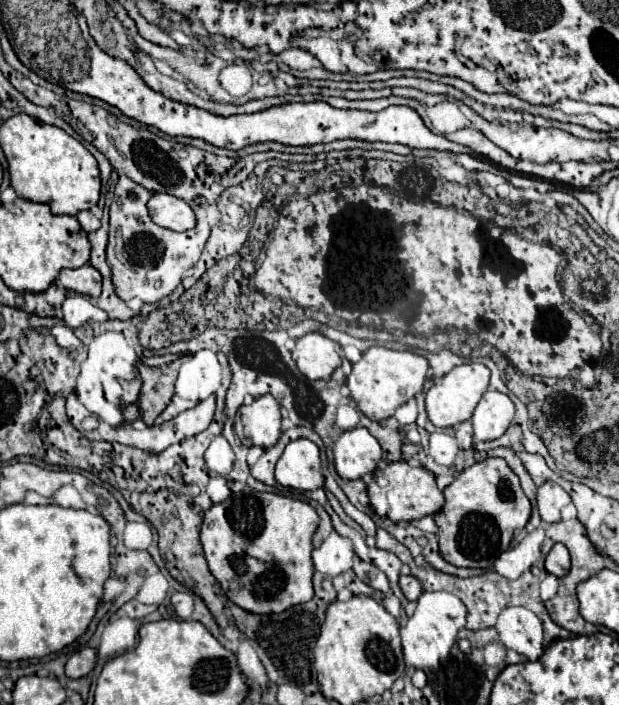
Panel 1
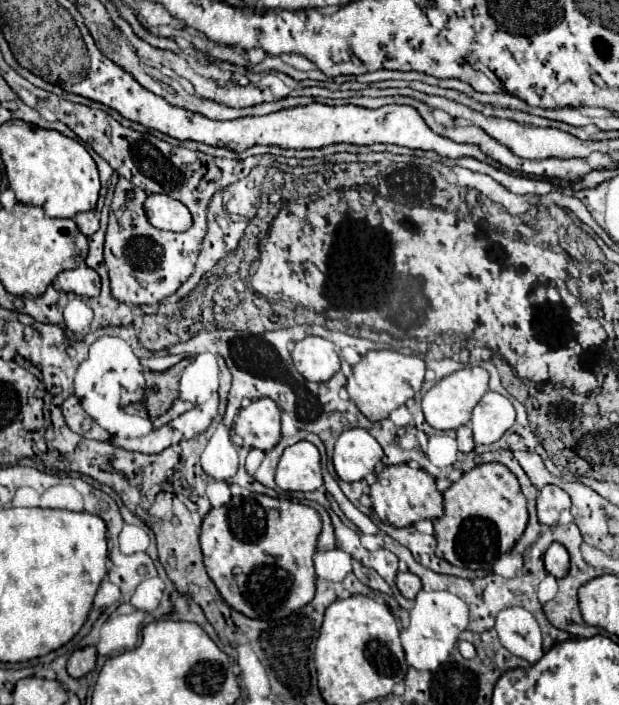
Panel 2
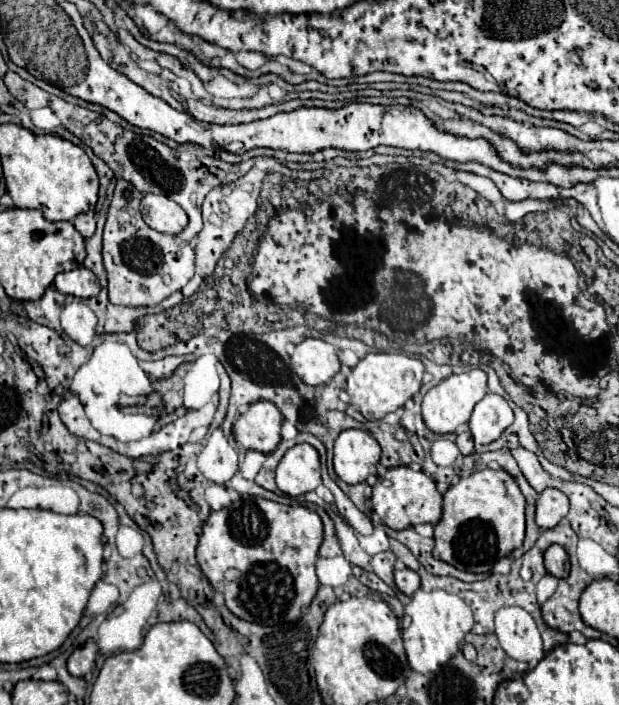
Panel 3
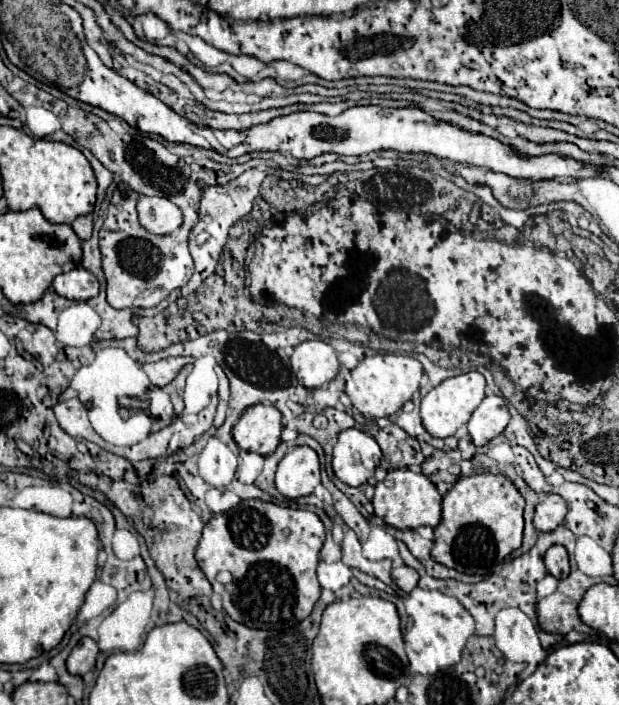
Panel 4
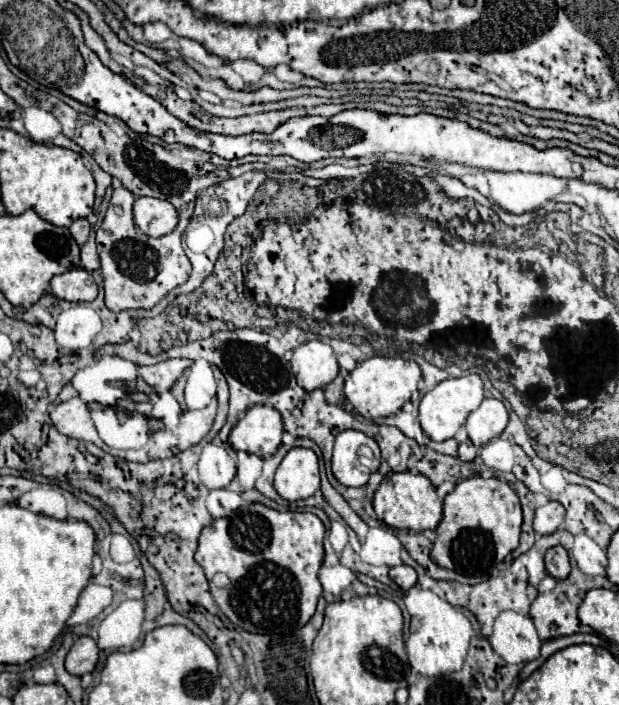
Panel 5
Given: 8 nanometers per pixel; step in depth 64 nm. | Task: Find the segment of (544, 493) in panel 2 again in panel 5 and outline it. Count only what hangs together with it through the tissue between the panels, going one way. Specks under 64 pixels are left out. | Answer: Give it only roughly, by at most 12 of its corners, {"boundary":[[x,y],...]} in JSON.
{"boundary":[[556,500],[536,508],[534,530],[552,534],[564,520],[564,506]]}

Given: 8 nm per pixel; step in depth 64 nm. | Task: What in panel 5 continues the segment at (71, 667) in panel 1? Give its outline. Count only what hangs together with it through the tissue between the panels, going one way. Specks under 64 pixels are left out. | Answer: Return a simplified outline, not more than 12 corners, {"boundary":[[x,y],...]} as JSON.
{"boundary":[[90,636],[74,642],[66,670],[82,676],[98,662],[98,646]]}

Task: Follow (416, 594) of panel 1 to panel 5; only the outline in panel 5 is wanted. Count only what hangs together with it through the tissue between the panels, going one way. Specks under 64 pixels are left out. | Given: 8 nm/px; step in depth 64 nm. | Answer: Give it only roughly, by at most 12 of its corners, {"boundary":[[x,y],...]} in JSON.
{"boundary":[[400,564],[390,568],[390,578],[410,590],[416,584],[416,570]]}

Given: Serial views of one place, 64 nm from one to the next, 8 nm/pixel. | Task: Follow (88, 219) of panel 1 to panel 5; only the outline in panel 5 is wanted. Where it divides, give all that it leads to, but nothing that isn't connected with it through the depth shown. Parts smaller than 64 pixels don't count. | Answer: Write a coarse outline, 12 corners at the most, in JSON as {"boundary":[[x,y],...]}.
{"boundary":[[74,220],[70,232],[78,244],[88,240],[90,222]]}

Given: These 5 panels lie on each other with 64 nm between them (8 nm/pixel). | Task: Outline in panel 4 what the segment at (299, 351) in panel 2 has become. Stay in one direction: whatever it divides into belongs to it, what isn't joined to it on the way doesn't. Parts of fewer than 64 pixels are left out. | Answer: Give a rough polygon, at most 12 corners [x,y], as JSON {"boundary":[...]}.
{"boundary":[[324,340],[294,348],[292,372],[306,388],[338,374],[336,350]]}

